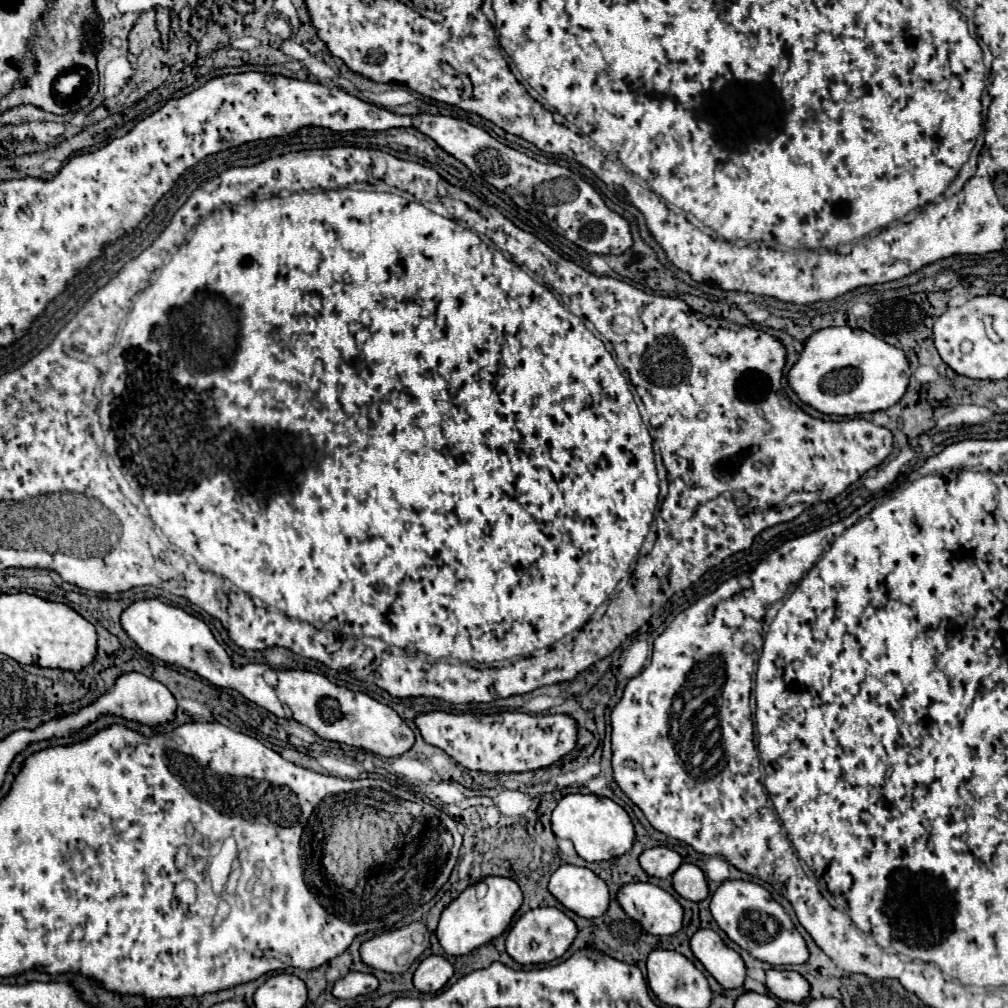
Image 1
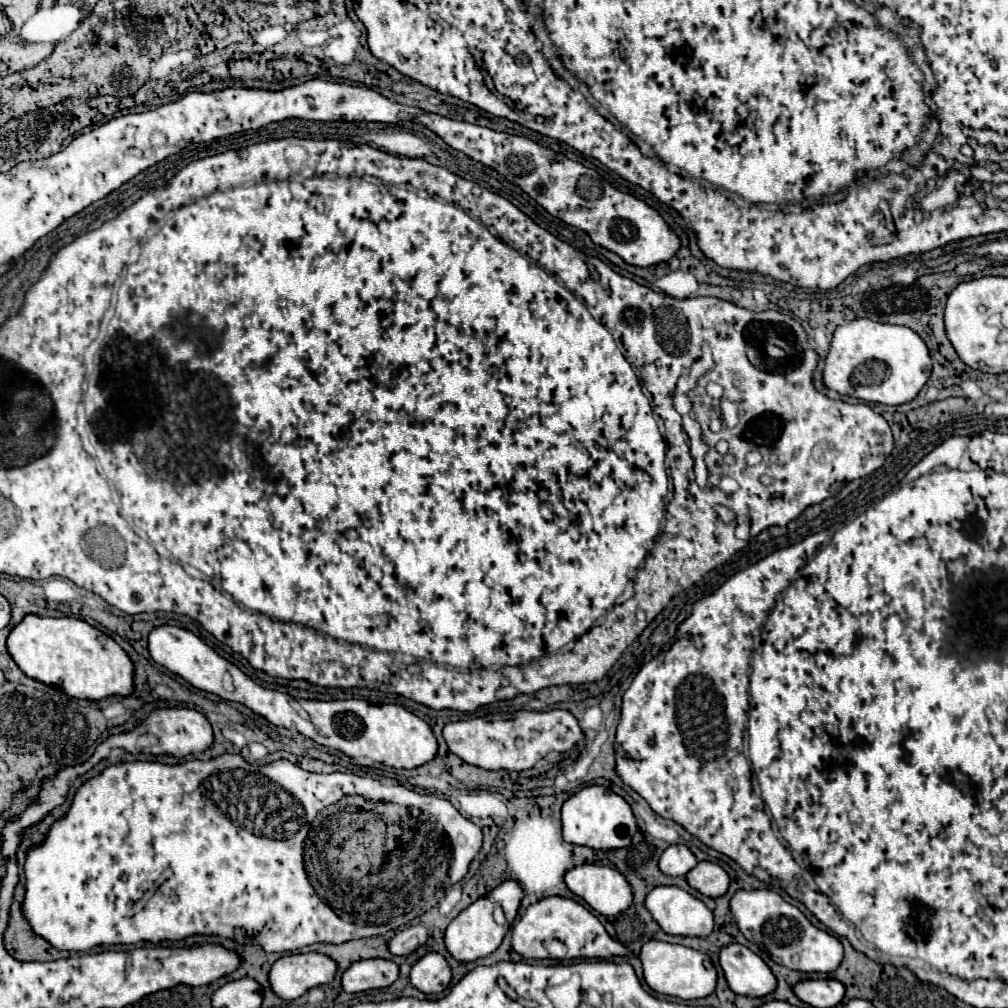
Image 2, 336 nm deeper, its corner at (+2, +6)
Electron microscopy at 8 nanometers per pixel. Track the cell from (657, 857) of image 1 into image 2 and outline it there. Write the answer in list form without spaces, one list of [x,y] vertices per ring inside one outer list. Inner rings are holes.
[[[682,844],[668,846],[660,856],[660,870],[668,876],[686,876],[696,864],[694,854]]]

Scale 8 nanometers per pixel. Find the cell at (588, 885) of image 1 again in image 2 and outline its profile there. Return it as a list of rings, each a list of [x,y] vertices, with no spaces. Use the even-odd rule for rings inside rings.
[[[580,864],[566,872],[566,886],[590,908],[604,916],[624,912],[632,904],[632,890],[626,878],[608,866]]]

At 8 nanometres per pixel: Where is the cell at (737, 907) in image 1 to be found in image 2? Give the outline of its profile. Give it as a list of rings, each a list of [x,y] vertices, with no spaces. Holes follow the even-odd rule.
[[[736,890],[732,900],[730,900],[730,912],[740,928],[740,932],[744,934],[746,940],[768,948],[768,954],[772,956],[772,960],[780,966],[792,968],[792,970],[800,970],[800,972],[832,972],[838,968],[844,948],[840,944],[838,938],[830,936],[824,930],[818,930],[816,926],[812,926],[808,922],[808,918],[792,904],[788,904],[780,894],[776,894],[774,890]]]

